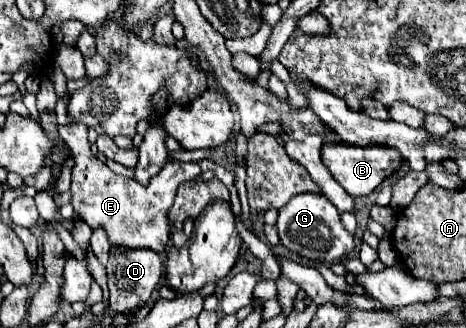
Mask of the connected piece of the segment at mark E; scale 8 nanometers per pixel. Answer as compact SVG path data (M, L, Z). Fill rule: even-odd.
M72 121L68 127L58 127L60 137L72 151L76 165L72 169L72 205L80 213L82 221L86 221L92 229L104 227L112 245L122 245L130 249L152 249L162 253L170 239L168 225L168 209L174 203L176 191L182 183L196 179L202 171L198 163L178 163L168 161L164 169L152 177L150 185L140 185L134 179L116 175L108 169L104 161L92 155L88 145L88 125L80 121Z

